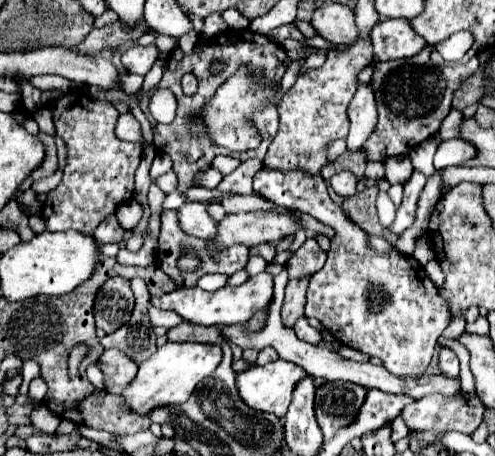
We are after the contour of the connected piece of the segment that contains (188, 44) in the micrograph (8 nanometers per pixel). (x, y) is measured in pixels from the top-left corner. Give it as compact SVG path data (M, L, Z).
M192 30L191 32L183 36L181 40L179 40L178 45L182 52L184 53L184 55L189 56L189 54L193 52L193 49L195 45L198 43L198 40L199 40L198 33L195 30Z

